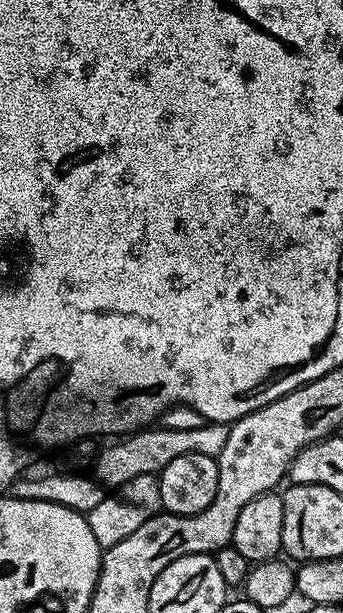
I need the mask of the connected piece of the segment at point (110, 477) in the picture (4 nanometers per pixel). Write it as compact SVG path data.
M204 423L195 427L194 430L145 427L124 439L118 440L121 441L118 445L113 445L110 449L102 448L100 450L95 461L97 477L105 485L118 487L139 475L160 474L161 469L167 467L167 463L171 463L171 459L179 459L179 455L198 453L216 458L223 451L223 443L227 443L228 434L228 428L221 423Z

